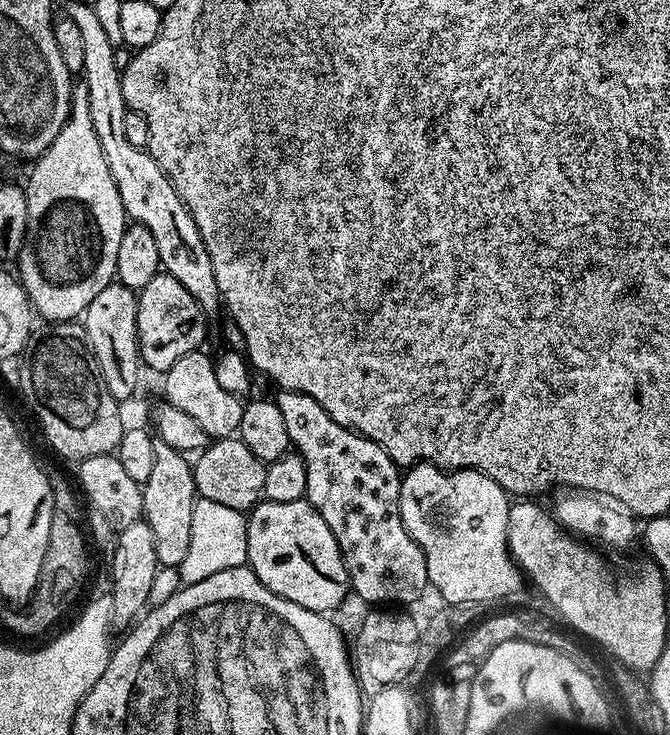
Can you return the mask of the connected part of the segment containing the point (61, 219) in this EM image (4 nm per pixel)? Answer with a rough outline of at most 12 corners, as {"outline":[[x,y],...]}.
{"outline":[[84,83],[31,168],[18,277],[45,321],[113,283],[126,215]]}

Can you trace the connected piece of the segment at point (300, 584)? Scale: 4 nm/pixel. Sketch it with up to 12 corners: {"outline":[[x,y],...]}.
{"outline":[[307,499],[247,513],[247,567],[274,594],[331,613],[350,581]]}

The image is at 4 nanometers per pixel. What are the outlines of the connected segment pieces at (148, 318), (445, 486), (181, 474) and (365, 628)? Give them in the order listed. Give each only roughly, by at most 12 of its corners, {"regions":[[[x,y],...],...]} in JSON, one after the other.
{"regions":[[[163,270],[139,289],[140,359],[163,374],[209,321]],[[413,464],[400,517],[444,604],[520,588],[509,493]],[[154,439],[142,485],[157,565],[190,550],[198,499],[185,453]],[[374,608],[352,641],[361,693],[412,672],[420,626]]]}

